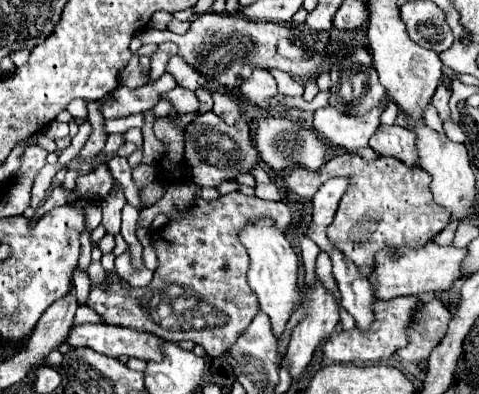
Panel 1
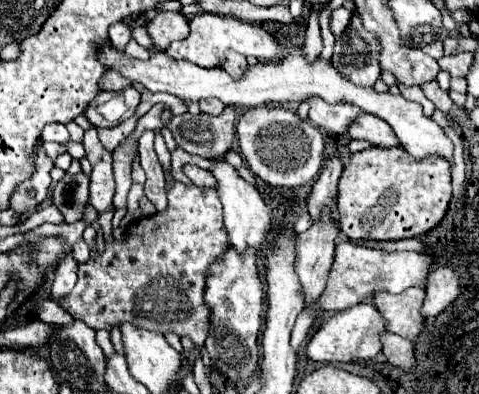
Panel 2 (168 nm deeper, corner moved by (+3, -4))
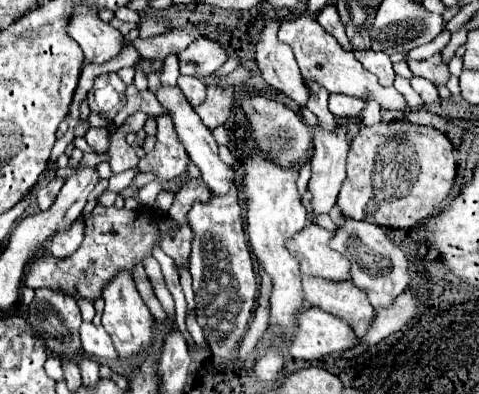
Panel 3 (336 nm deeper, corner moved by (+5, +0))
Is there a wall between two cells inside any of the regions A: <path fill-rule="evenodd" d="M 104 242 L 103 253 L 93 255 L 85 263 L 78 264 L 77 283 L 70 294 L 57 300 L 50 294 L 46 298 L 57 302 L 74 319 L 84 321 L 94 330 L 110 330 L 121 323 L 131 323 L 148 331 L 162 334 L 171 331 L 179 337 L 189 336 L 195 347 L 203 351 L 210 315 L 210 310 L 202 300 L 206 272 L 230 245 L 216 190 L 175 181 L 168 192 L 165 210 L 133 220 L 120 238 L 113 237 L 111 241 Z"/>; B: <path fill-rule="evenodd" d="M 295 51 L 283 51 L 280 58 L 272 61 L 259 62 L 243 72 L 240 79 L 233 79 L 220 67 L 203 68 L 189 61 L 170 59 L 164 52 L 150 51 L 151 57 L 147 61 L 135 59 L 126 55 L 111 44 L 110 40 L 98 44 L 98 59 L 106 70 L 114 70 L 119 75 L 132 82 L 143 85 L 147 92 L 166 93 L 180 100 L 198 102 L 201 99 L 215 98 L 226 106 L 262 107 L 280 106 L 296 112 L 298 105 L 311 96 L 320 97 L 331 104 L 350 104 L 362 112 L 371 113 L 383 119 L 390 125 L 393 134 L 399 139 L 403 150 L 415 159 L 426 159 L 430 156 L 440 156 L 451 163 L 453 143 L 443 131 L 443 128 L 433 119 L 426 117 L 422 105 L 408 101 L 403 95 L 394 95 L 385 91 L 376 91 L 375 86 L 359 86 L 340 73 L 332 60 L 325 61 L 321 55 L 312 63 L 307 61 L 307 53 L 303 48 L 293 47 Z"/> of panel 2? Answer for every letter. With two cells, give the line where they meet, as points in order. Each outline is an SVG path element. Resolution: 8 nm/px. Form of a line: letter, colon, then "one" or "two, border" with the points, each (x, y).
A: one
B: one

